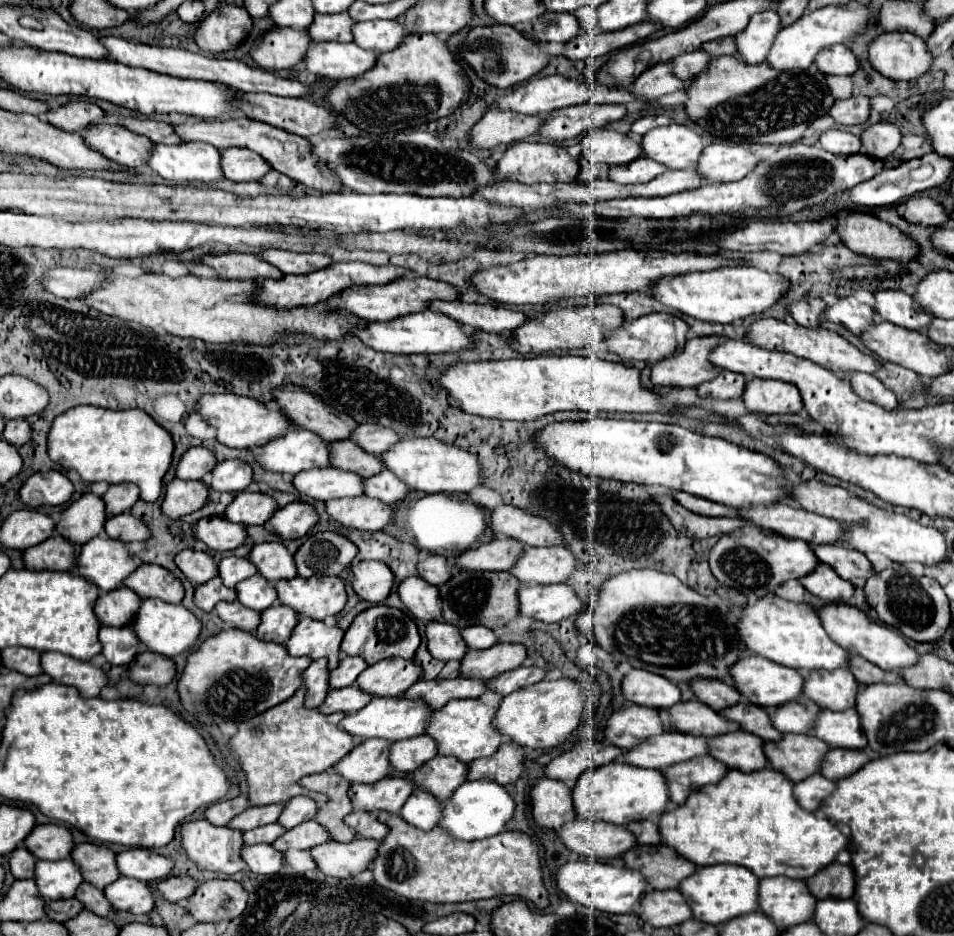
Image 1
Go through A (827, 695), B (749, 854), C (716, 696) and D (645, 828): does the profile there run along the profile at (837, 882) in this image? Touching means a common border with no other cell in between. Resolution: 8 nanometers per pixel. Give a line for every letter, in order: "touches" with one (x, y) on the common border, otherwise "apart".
A: apart
B: touches (819, 870)
C: apart
D: apart

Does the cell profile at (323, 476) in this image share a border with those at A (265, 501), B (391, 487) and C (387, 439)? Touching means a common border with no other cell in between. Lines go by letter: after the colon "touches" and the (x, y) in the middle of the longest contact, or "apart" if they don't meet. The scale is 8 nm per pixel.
A: apart
B: touches (362, 485)
C: apart

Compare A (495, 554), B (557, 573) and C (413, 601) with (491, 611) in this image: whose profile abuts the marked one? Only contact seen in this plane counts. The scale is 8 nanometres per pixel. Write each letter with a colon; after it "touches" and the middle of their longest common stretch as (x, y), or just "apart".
A: touches (484, 570)
B: touches (515, 577)
C: touches (440, 603)

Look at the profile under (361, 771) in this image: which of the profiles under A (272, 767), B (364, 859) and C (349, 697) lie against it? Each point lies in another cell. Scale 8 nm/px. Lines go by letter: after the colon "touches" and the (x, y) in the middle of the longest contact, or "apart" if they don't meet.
A: touches (343, 756)
B: apart
C: apart

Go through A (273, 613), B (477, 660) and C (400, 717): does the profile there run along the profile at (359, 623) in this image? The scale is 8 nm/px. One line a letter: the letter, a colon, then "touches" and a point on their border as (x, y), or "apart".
A: apart
B: apart
C: apart

